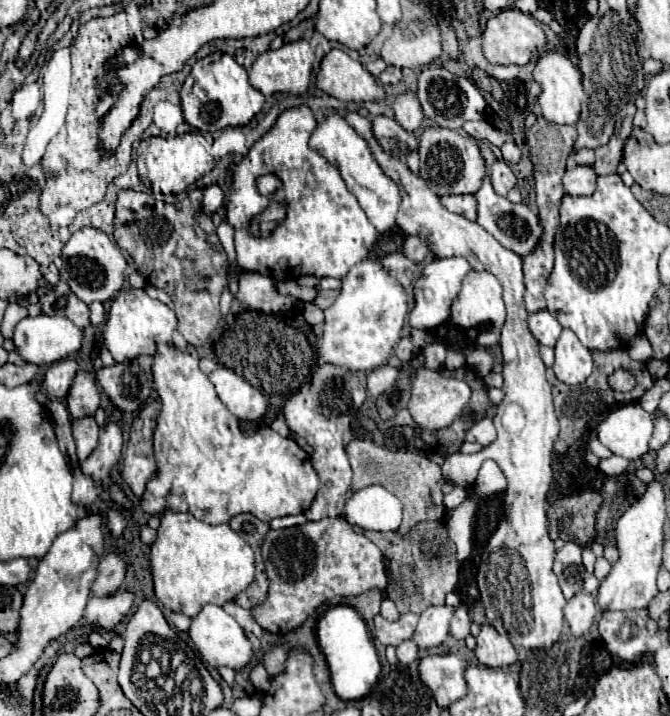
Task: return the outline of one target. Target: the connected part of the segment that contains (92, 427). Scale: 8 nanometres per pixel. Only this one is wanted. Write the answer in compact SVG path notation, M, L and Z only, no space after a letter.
M93 416L73 420L73 438L77 444L77 456L81 462L95 450L97 434L99 434L99 426Z

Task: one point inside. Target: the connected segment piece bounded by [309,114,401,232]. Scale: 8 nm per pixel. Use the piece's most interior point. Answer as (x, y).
(380, 197)

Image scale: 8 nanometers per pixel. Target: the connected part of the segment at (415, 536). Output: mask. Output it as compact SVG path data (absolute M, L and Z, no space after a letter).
M421 522L405 538L397 534L365 532L365 536L383 552L389 560L389 586L387 598L391 598L399 612L421 614L425 608L443 604L445 594L457 586L459 580L459 560L455 544L449 540L443 522Z

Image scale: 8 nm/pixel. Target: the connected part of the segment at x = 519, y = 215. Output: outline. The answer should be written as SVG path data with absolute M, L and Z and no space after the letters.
M489 178L483 180L483 186L479 188L479 192L475 196L477 196L477 202L479 202L477 224L483 226L501 246L505 246L507 250L513 250L519 256L527 256L527 254L531 254L537 248L537 244L541 242L545 230L543 230L543 226L539 222L539 216L535 212L531 212L529 206L511 204L507 198L497 196L493 192L493 188L491 188Z

